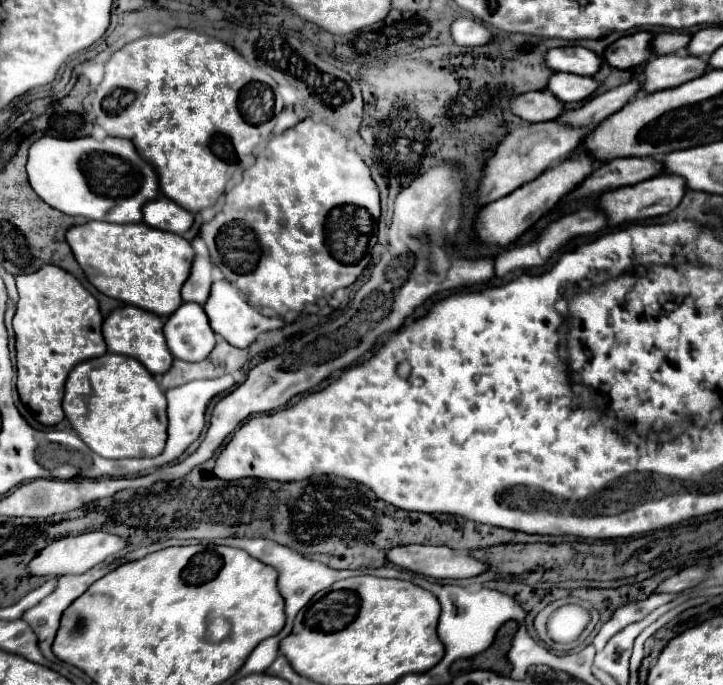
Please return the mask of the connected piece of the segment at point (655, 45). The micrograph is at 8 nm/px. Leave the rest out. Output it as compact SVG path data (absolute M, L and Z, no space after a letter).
M658 33L650 41L652 55L660 57L660 55L684 51L684 47L688 45L688 39L690 39L690 35L682 35L682 33Z

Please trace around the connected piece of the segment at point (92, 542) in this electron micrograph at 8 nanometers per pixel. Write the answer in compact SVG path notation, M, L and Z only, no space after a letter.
M82 533L82 535L70 535L52 541L48 547L44 547L28 565L28 575L36 577L62 577L62 575L82 575L84 571L92 569L94 565L102 563L106 557L118 553L124 547L124 539L110 535L110 533Z

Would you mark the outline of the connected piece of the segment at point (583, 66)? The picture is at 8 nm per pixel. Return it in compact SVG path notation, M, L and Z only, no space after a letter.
M562 47L562 49L550 49L544 55L546 67L562 73L574 73L574 75L588 75L592 77L600 67L600 57L584 47Z

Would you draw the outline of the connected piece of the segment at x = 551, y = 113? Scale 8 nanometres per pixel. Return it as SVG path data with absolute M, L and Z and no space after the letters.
M544 91L522 93L510 99L510 111L528 123L552 121L556 119L556 115L560 115L562 107L564 105L554 95Z

